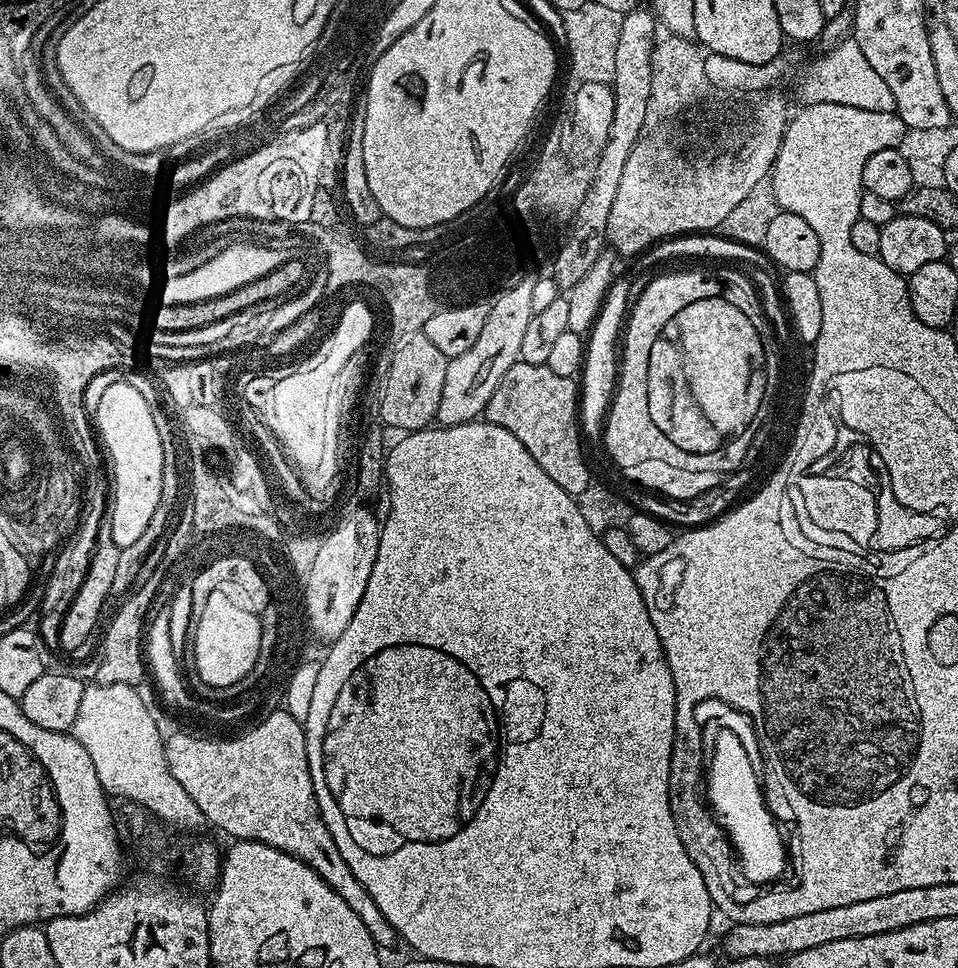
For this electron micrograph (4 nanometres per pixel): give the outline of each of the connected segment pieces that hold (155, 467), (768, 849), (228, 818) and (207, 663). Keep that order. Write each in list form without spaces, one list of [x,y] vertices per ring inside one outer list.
[[[127,382],[106,386],[94,413],[94,428],[102,448],[104,443],[103,451],[110,465],[110,494],[114,498],[111,533],[114,542],[124,549],[138,541],[150,518],[154,518],[154,512],[161,510],[165,448],[154,422],[153,405],[148,404],[146,398]]]
[[[721,728],[715,733],[716,741],[710,744],[710,763],[706,768],[706,800],[717,824],[724,829],[735,855],[738,868],[752,884],[779,881],[781,851],[776,836],[773,809],[764,805],[760,793],[758,771],[750,764],[747,746],[730,730]]]
[[[270,711],[261,719],[257,728],[236,736],[233,740],[207,740],[204,736],[191,736],[188,732],[176,732],[170,735],[164,742],[166,762],[170,766],[170,774],[178,778],[178,786],[194,798],[198,810],[202,810],[205,821],[212,824],[220,832],[232,836],[233,841],[253,840],[262,842],[266,846],[274,846],[274,850],[282,850],[294,858],[301,860],[306,866],[315,870],[358,914],[360,921],[366,926],[366,930],[372,935],[372,941],[377,946],[384,946],[394,937],[394,929],[382,910],[370,898],[370,894],[354,878],[350,866],[346,866],[346,858],[338,850],[330,830],[320,813],[320,807],[314,794],[314,786],[310,778],[310,766],[308,765],[307,738],[304,734],[303,723],[295,720],[286,711]]]
[[[219,599],[208,600],[206,606],[202,606],[200,613],[202,618],[198,621],[198,634],[194,634],[194,658],[196,659],[196,669],[200,676],[199,680],[209,684],[211,687],[228,687],[233,686],[239,679],[249,679],[253,675],[252,667],[259,656],[259,642],[262,638],[262,630],[258,628],[258,618],[249,616],[249,611],[240,609],[234,602],[222,602]]]

